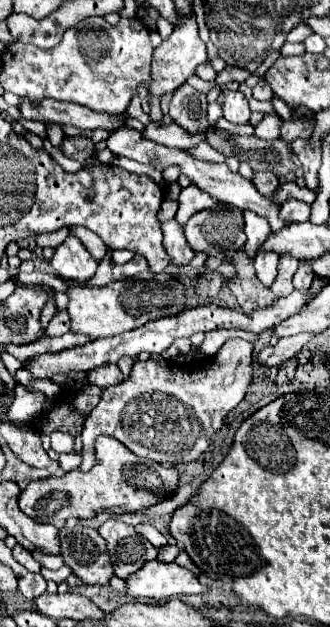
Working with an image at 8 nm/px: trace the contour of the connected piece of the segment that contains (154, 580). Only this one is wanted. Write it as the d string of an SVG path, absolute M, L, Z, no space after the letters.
M159 560L147 562L141 570L131 574L127 580L127 596L147 598L155 602L167 602L179 594L201 594L207 588L179 564L163 564Z

